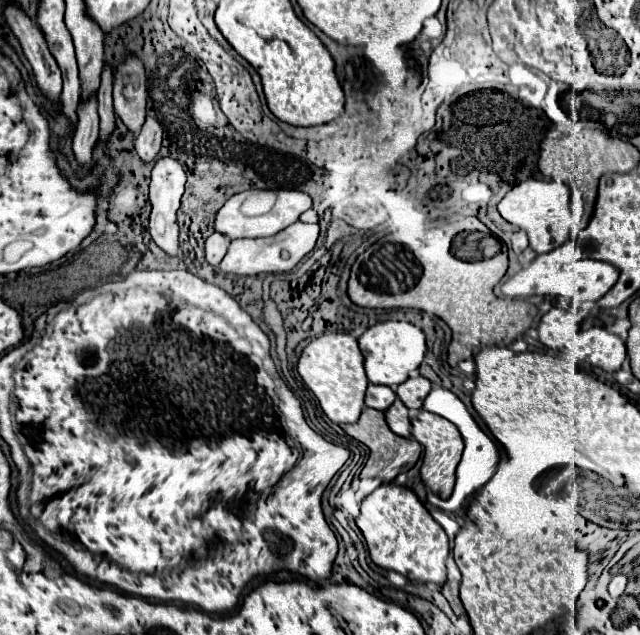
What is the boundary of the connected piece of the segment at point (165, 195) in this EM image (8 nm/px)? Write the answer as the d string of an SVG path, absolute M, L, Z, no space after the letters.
M160 157L152 169L152 179L150 179L150 203L152 203L150 235L170 255L174 255L178 249L176 211L180 207L180 197L184 193L184 185L186 185L186 171L184 171L182 163L174 161L172 157Z

